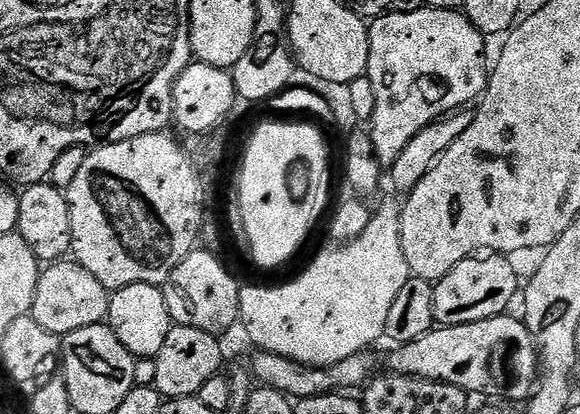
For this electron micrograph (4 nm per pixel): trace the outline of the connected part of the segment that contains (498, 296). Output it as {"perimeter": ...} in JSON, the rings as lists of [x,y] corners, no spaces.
{"perimeter":[[[495,252],[487,256],[473,256],[454,264],[446,276],[432,287],[434,292],[434,316],[436,326],[457,326],[474,324],[474,320],[486,320],[509,309],[512,301],[517,301],[516,266],[511,257]]]}

